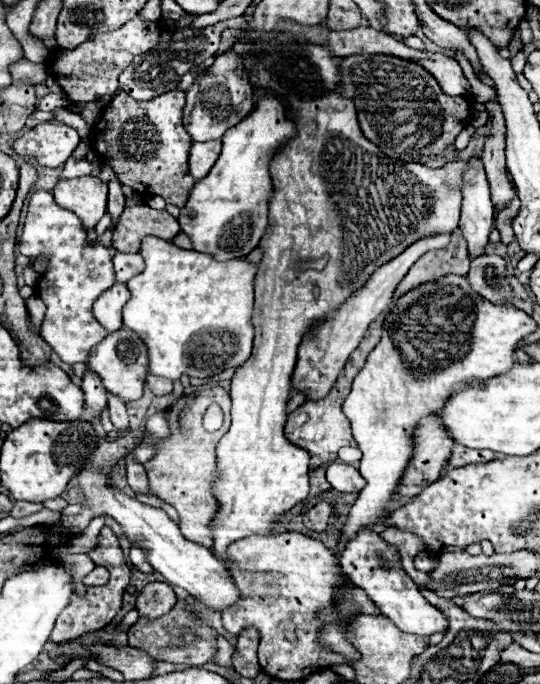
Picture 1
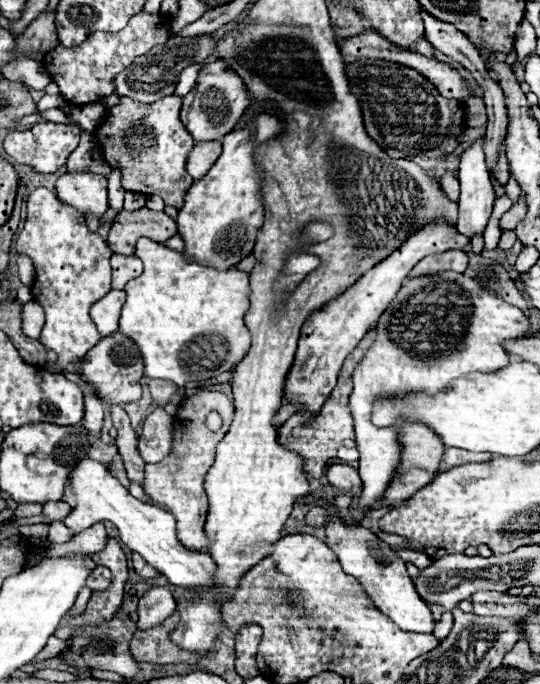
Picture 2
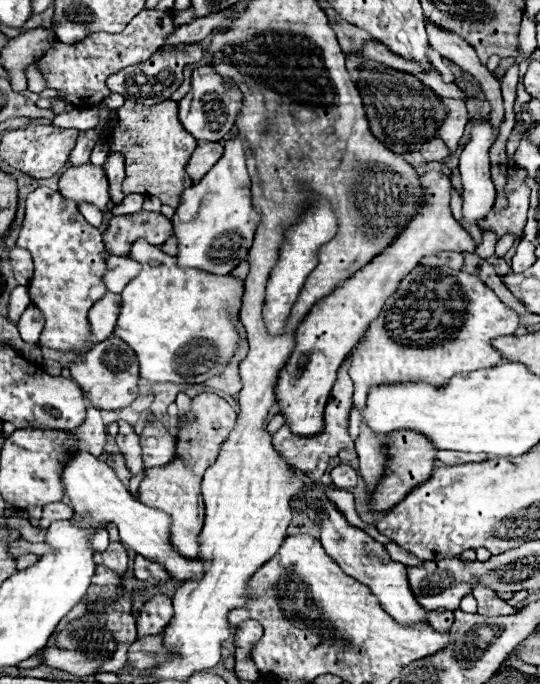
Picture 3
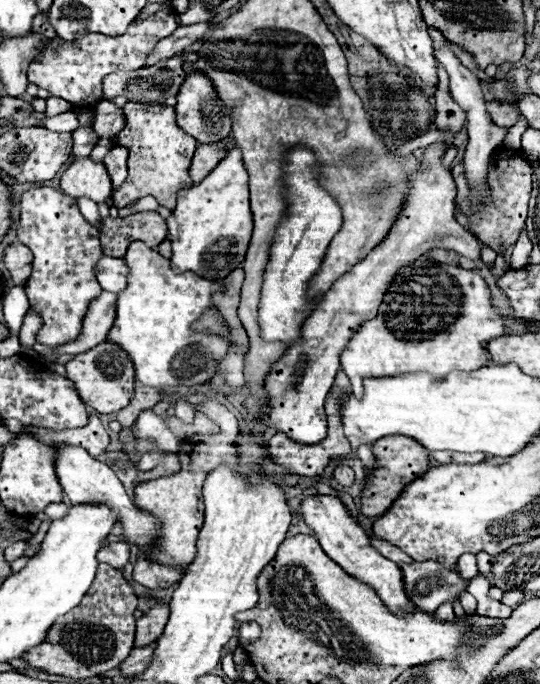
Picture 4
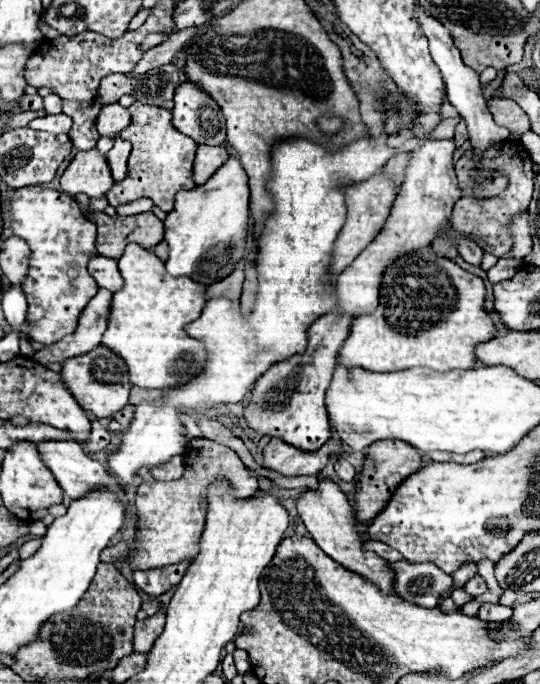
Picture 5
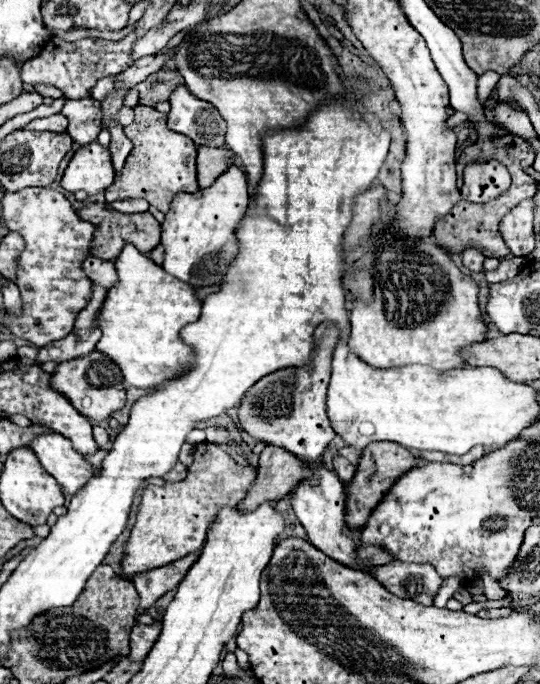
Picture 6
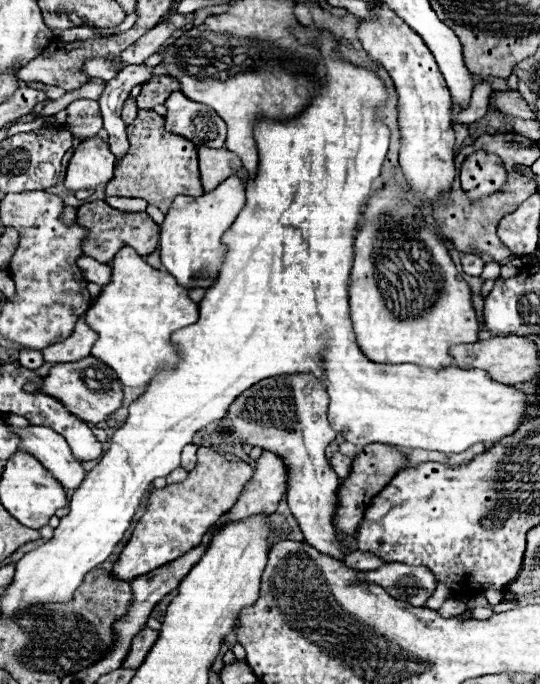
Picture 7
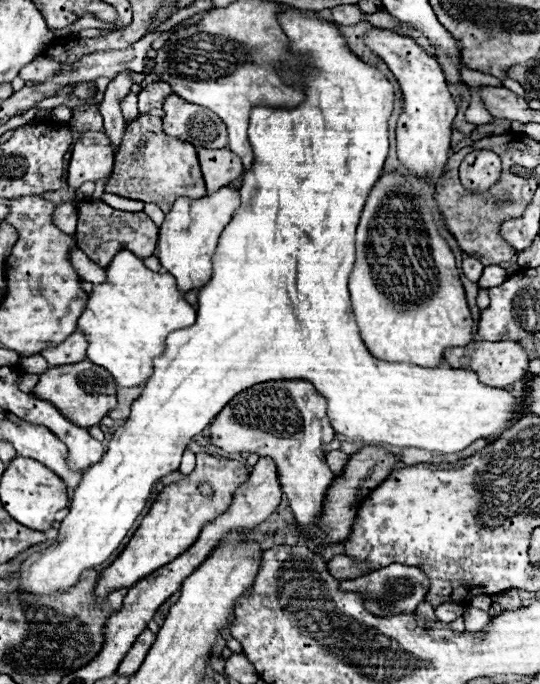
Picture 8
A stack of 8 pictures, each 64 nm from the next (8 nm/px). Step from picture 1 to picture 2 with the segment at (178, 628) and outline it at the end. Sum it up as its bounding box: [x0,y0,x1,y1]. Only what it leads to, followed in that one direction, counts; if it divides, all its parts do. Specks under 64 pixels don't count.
[130,612,200,664]

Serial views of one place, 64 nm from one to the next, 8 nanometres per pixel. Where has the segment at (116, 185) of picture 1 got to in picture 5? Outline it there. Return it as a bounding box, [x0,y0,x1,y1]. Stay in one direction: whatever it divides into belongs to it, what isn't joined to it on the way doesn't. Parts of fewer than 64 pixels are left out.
[106,134,132,182]

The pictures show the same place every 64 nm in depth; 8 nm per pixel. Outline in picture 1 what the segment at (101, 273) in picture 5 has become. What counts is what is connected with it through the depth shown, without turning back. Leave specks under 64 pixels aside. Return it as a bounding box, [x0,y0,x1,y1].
[114,254,144,284]

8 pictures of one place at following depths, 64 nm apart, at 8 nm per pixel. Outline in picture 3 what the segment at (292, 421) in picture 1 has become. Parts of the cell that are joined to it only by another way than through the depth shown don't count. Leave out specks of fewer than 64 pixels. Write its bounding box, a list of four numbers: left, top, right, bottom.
[272,364,354,480]

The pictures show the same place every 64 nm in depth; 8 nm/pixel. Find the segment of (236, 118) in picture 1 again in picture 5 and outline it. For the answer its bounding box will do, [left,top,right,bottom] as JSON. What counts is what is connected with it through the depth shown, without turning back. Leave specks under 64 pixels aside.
[172,82,226,146]

